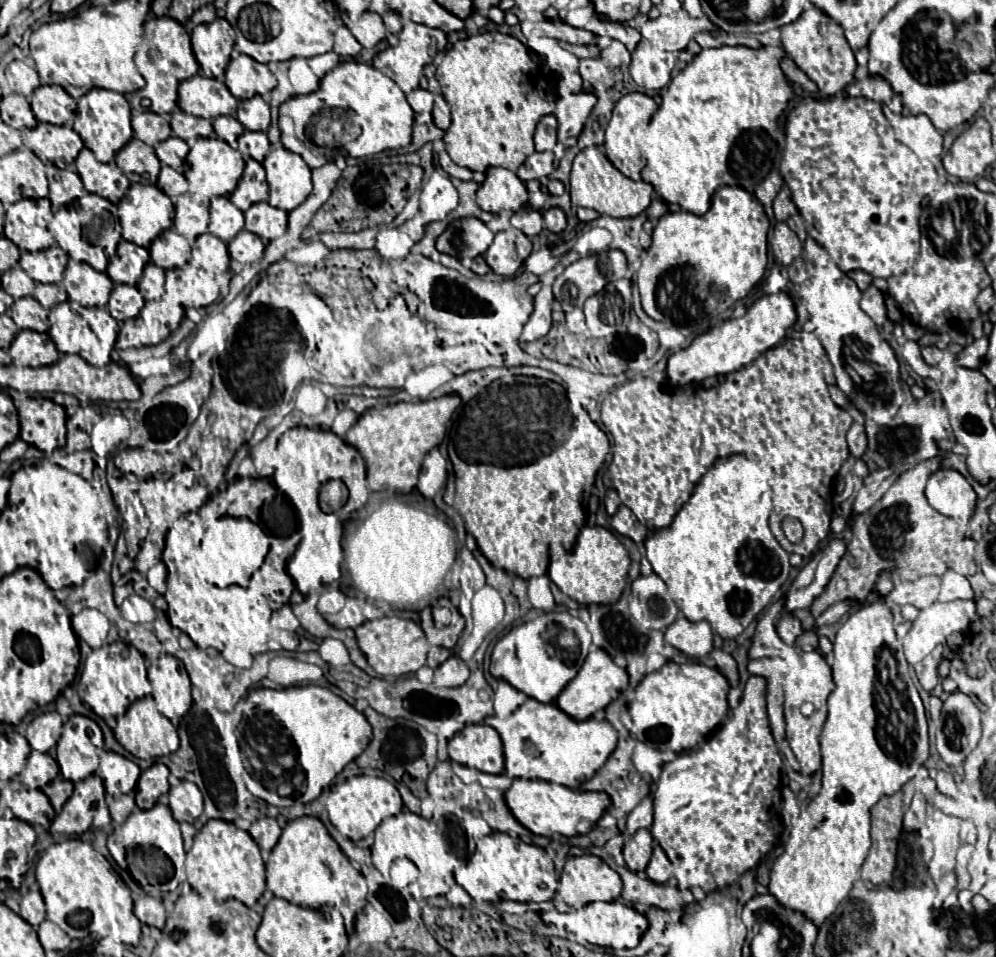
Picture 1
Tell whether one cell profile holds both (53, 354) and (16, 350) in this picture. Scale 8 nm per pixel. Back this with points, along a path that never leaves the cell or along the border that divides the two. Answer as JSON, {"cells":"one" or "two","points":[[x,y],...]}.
{"cells":"two","points":[[42,366],[42,364],[48,364],[48,362],[40,358],[40,350],[46,350],[46,342],[50,342],[50,338]]}

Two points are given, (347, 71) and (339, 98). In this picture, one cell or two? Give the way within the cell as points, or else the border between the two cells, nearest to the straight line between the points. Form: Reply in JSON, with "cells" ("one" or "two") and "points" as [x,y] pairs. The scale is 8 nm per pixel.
{"cells":"one","points":[[336,85]]}

